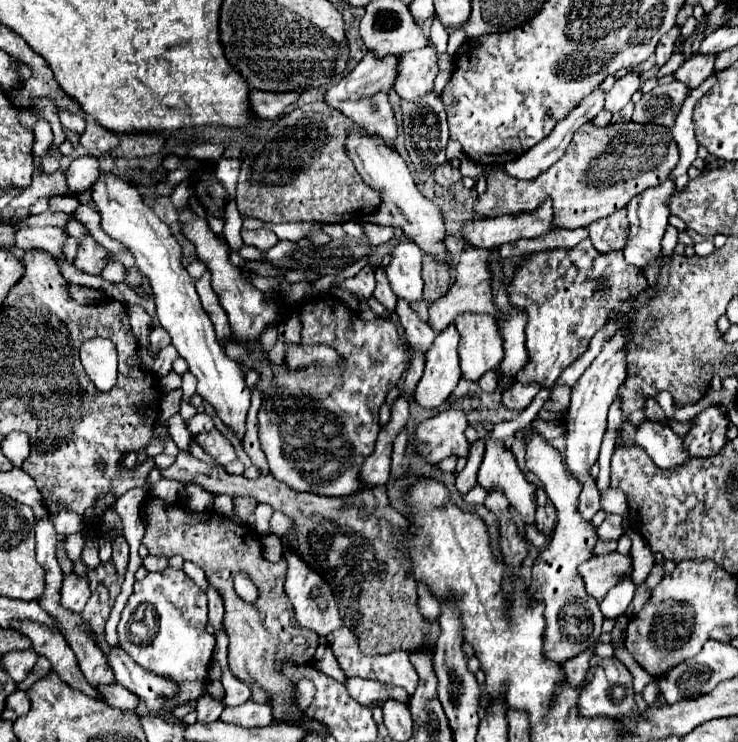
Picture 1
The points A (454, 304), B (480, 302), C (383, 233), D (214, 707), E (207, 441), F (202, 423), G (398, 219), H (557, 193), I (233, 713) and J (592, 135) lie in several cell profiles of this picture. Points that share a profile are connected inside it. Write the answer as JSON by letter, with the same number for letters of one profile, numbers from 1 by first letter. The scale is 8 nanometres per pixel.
{"A":1,"B":1,"C":2,"D":3,"E":4,"F":5,"G":6,"H":7,"I":8,"J":7}

